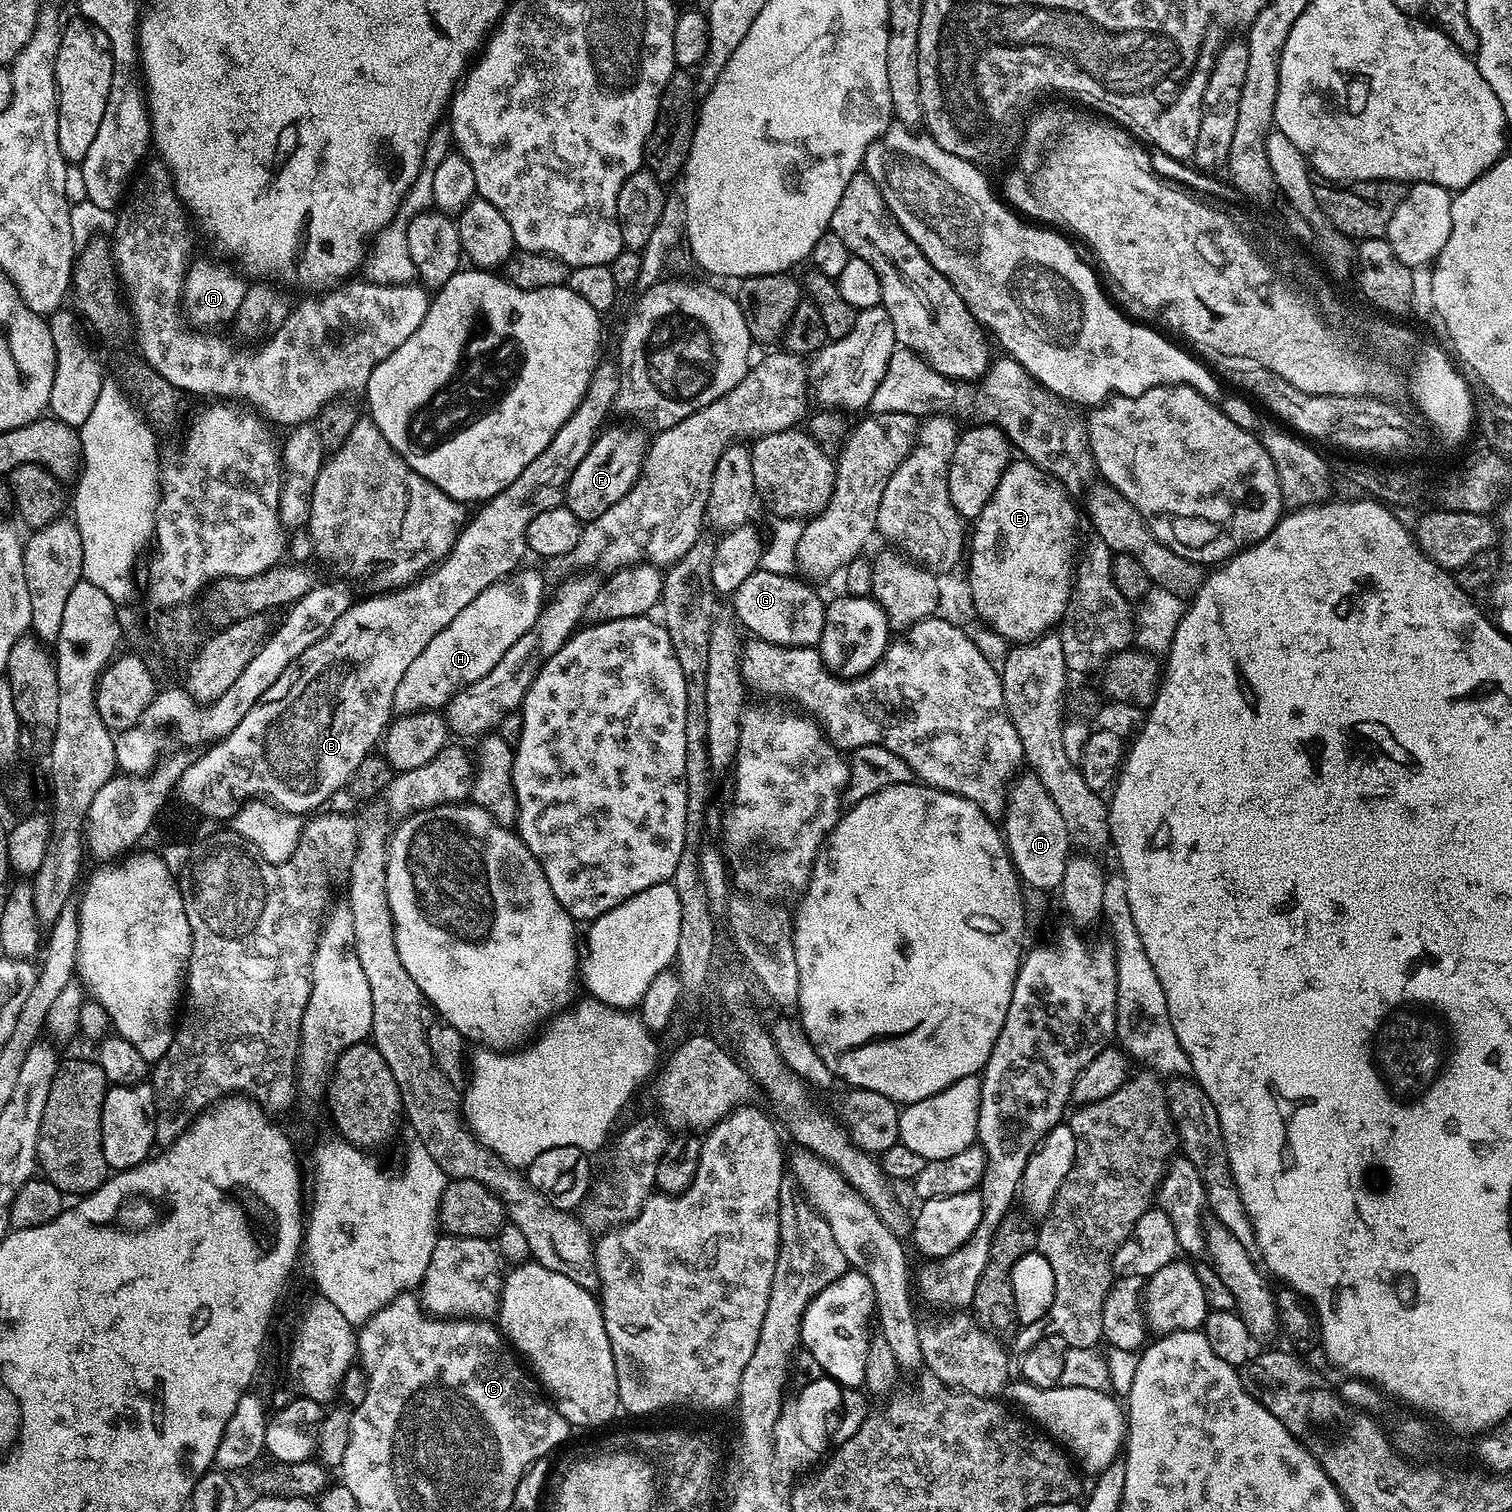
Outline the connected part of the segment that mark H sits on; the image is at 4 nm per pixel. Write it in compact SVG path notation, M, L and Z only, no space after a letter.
M523 572L515 577L516 588L501 582L482 590L470 606L454 617L450 626L430 638L430 646L410 662L406 674L402 674L402 682L398 682L398 690L394 690L393 713L403 717L443 709L456 692L490 673L506 650L534 626L546 604L544 580L536 572Z

